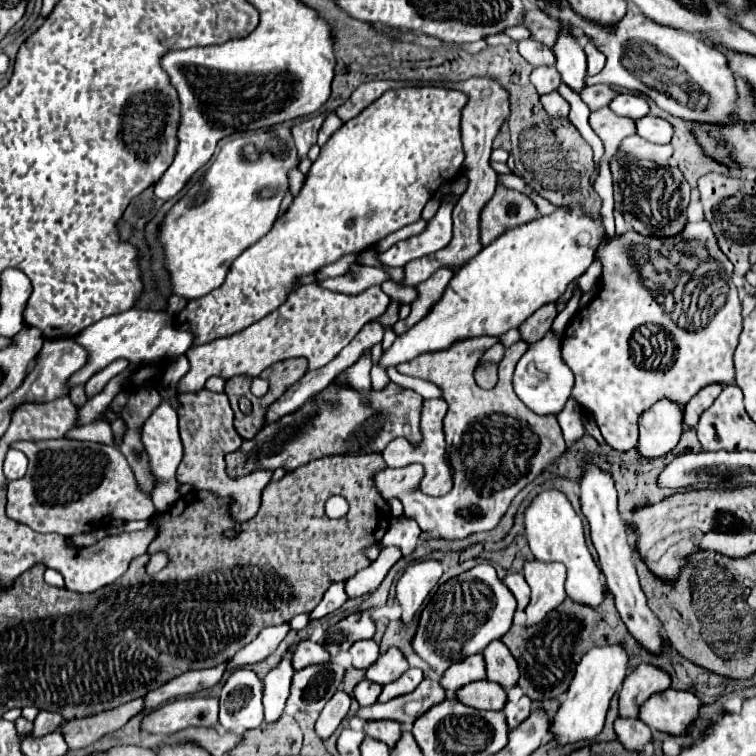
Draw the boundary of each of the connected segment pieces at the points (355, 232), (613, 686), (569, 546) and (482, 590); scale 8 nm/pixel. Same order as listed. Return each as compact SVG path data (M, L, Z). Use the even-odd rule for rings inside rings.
M404 87L404 89L390 89L386 91L380 99L376 99L372 105L368 105L358 117L350 119L348 123L344 123L332 137L330 141L322 147L320 151L320 157L316 163L312 163L310 167L310 173L306 177L306 183L300 191L300 195L292 201L290 209L286 211L284 217L276 219L274 227L268 231L268 235L264 235L256 245L248 247L232 265L230 265L230 271L226 275L226 281L210 291L208 295L204 297L198 297L198 299L192 299L188 301L188 305L174 317L174 327L180 329L180 331L190 331L196 335L196 341L194 345L202 345L202 343L210 343L212 339L220 339L220 337L228 337L232 333L238 333L242 329L246 329L248 325L260 321L262 317L266 317L268 313L272 313L274 309L278 309L288 293L292 291L292 283L296 277L300 275L308 275L308 273L316 273L318 269L322 269L324 265L330 265L334 261L338 261L342 255L348 255L348 253L360 253L368 247L372 247L374 243L378 243L380 239L384 239L386 235L410 225L410 223L416 223L420 219L420 213L424 209L424 205L428 203L428 199L436 193L436 189L440 187L440 183L450 183L452 179L458 177L460 169L462 169L462 161L464 161L464 147L462 147L462 141L460 141L460 117L462 117L462 109L464 105L468 103L468 97L462 93L462 91L456 91L456 89L444 89L444 87ZM354 219L354 225L348 227L346 223Z
M620 645L594 647L582 657L580 665L576 667L574 679L566 691L566 697L562 699L560 709L556 711L550 723L550 733L556 747L564 747L578 741L592 741L596 735L600 735L606 721L610 699L614 697L614 693L626 677L626 667L628 653Z
M554 489L540 493L532 501L532 505L528 507L524 519L526 519L526 537L528 537L528 545L530 545L532 555L544 563L558 561L558 563L566 565L566 569L568 569L566 597L580 603L580 605L588 605L592 609L598 609L608 595L606 583L604 583L600 567L594 563L594 559L584 543L582 521L576 515L576 511L572 509L566 495L562 495L560 491L554 491Z
M480 563L474 569L446 581L430 597L420 613L418 633L412 641L414 651L442 675L452 663L458 663L474 653L484 651L490 641L500 639L512 625L516 599L498 579L490 563Z

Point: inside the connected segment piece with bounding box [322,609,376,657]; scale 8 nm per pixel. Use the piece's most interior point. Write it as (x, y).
(338, 637)

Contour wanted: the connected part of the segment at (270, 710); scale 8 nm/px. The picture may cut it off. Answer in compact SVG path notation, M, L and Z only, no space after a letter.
M288 651L284 659L280 661L280 665L264 677L264 699L262 701L264 701L266 723L276 723L282 717L284 703L290 695L290 685L292 685L292 675L294 675L294 669L290 667L290 657L292 657L292 651Z

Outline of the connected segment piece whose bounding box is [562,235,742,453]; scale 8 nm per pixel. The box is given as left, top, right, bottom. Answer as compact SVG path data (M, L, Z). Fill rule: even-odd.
M628 235L614 237L608 243L604 237L596 255L604 263L604 271L600 277L600 291L594 301L584 311L578 311L572 323L566 327L562 337L562 357L564 363L572 369L576 383L572 389L572 399L578 401L584 413L590 413L604 437L604 441L616 451L630 451L638 443L638 417L644 409L652 407L652 403L660 399L672 399L678 405L686 405L700 389L712 383L730 385L734 381L734 363L732 351L736 349L738 335L742 329L740 317L740 299L736 295L736 287L728 287L726 303L710 317L710 323L702 329L688 333L680 329L670 315L664 313L664 307L652 297L652 293L640 283L640 271L636 271L636 263L628 259Z

